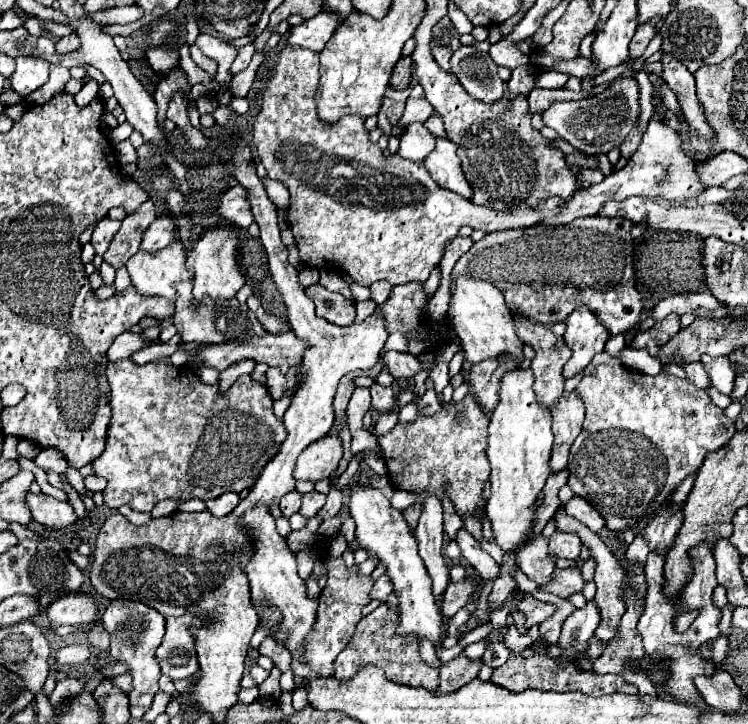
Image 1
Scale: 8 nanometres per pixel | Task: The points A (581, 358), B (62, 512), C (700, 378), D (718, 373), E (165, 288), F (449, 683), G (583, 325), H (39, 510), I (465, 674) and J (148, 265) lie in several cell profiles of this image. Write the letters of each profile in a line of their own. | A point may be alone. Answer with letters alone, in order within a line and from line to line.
A G
B H
C
D
E J
F I

